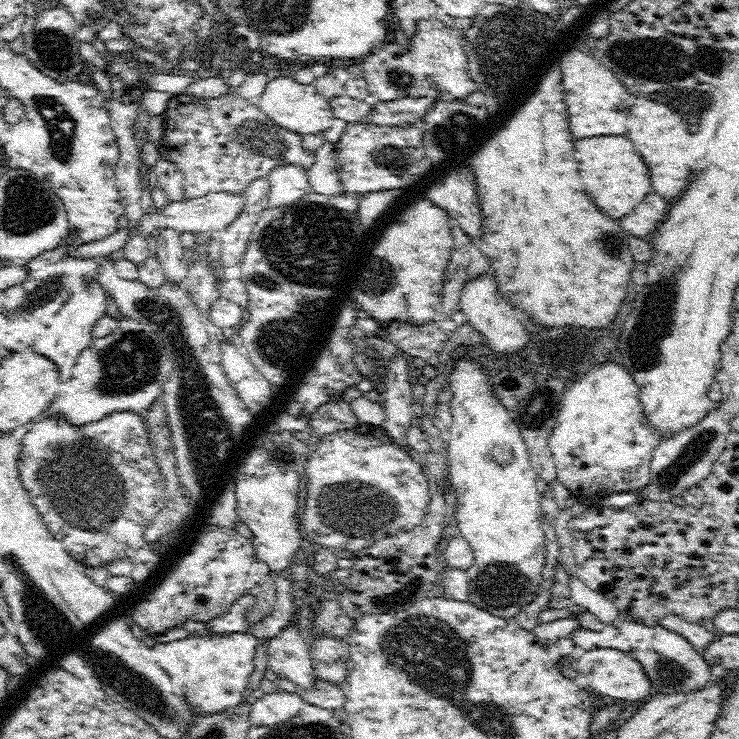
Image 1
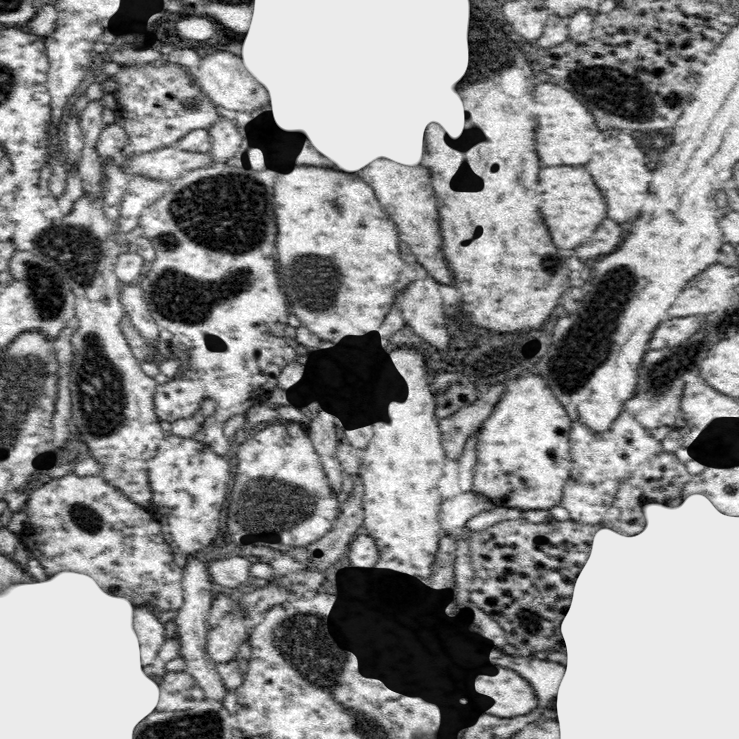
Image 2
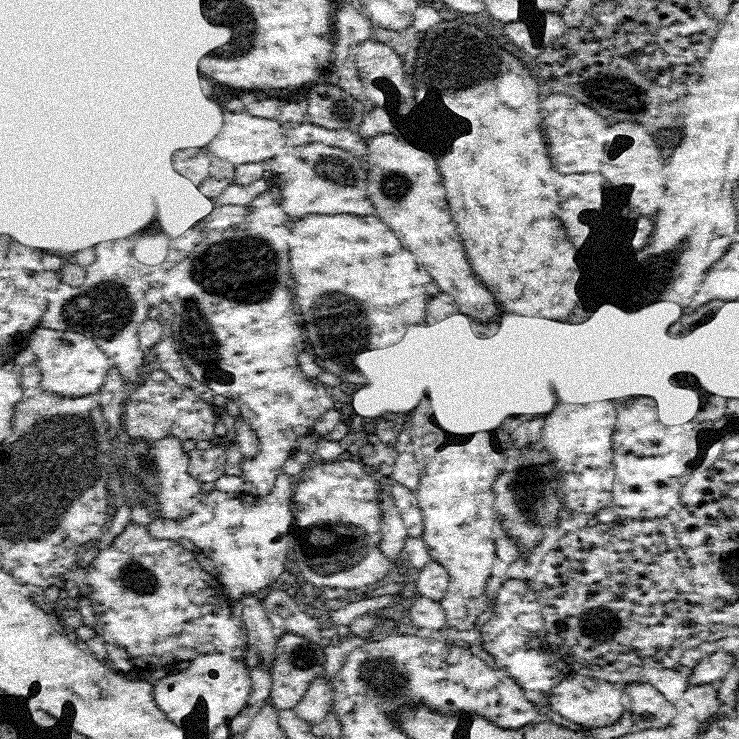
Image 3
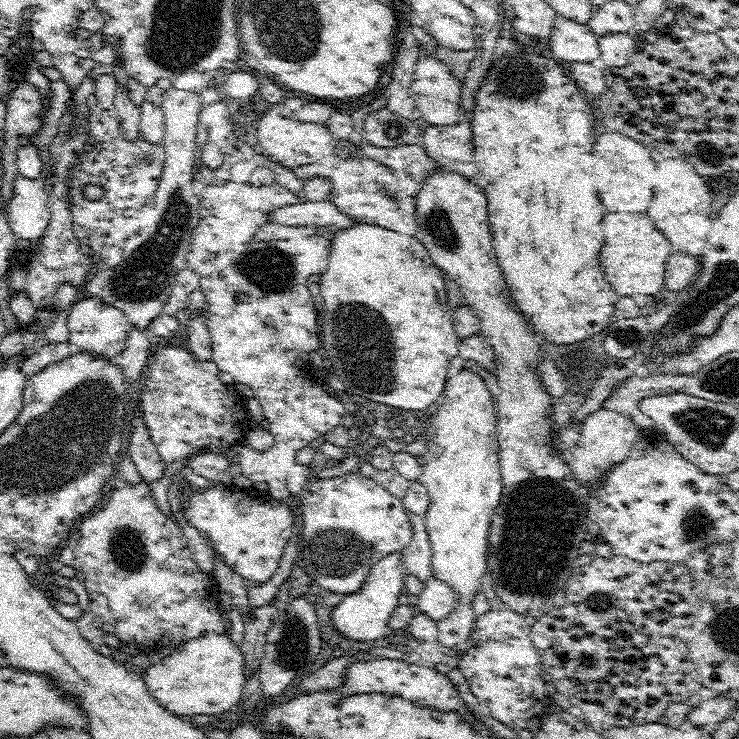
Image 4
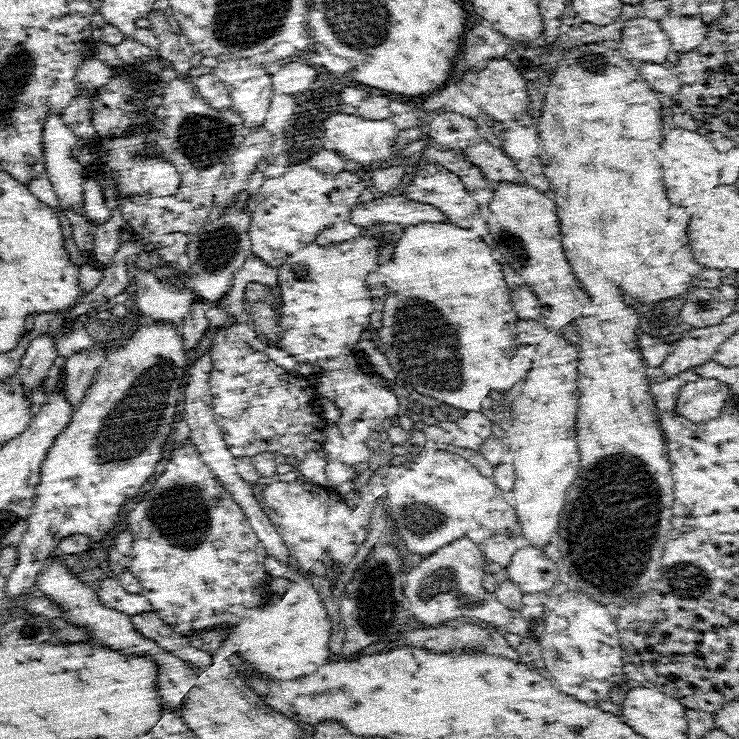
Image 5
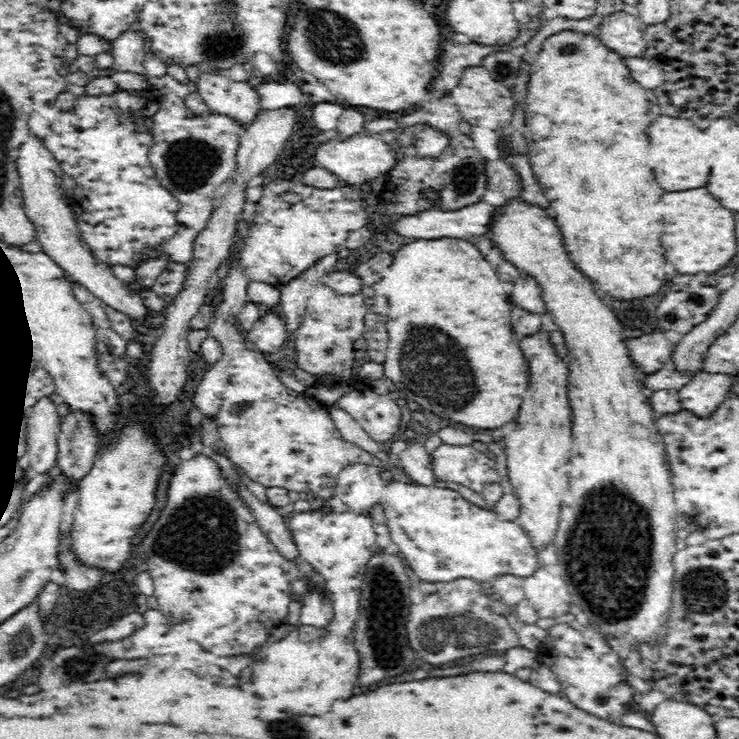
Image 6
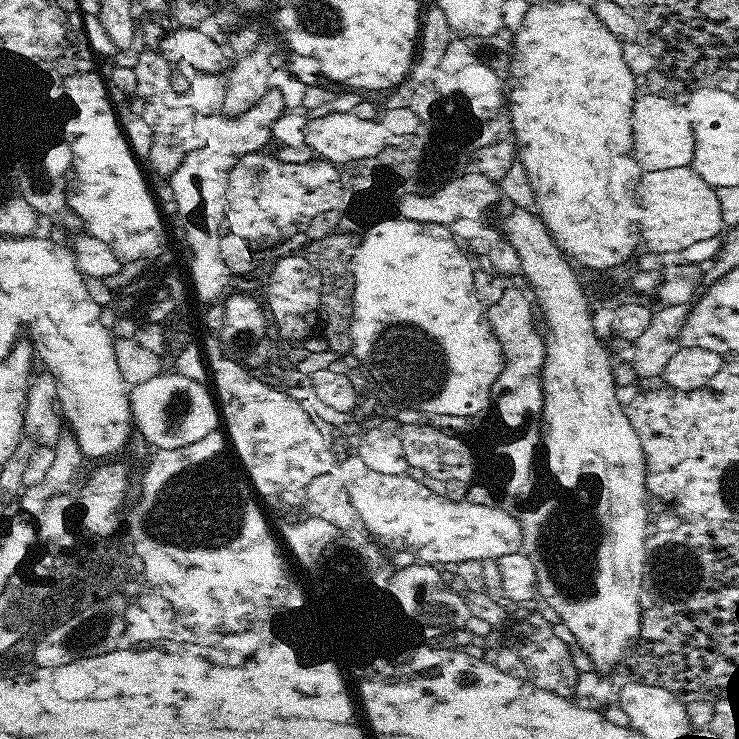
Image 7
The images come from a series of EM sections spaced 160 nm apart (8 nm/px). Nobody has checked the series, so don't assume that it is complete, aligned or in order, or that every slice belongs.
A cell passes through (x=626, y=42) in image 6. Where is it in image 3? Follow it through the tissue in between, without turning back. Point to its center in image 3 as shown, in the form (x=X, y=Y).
(x=505, y=8)

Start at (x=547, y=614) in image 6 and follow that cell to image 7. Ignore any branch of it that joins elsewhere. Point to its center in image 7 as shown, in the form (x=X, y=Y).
(x=516, y=575)

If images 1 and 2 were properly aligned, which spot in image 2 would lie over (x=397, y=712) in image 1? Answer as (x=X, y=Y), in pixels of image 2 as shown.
(x=265, y=698)

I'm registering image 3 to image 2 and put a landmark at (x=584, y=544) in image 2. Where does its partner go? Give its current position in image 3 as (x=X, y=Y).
(x=631, y=542)

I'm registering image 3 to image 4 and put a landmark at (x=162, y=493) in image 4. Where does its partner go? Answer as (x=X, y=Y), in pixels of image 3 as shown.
(x=169, y=510)

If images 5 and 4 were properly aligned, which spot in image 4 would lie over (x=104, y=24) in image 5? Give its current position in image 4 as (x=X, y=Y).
(x=51, y=41)

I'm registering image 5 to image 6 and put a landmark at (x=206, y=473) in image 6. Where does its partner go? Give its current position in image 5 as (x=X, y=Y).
(x=204, y=446)

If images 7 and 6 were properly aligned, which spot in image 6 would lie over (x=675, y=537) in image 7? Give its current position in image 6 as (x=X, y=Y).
(x=723, y=559)

